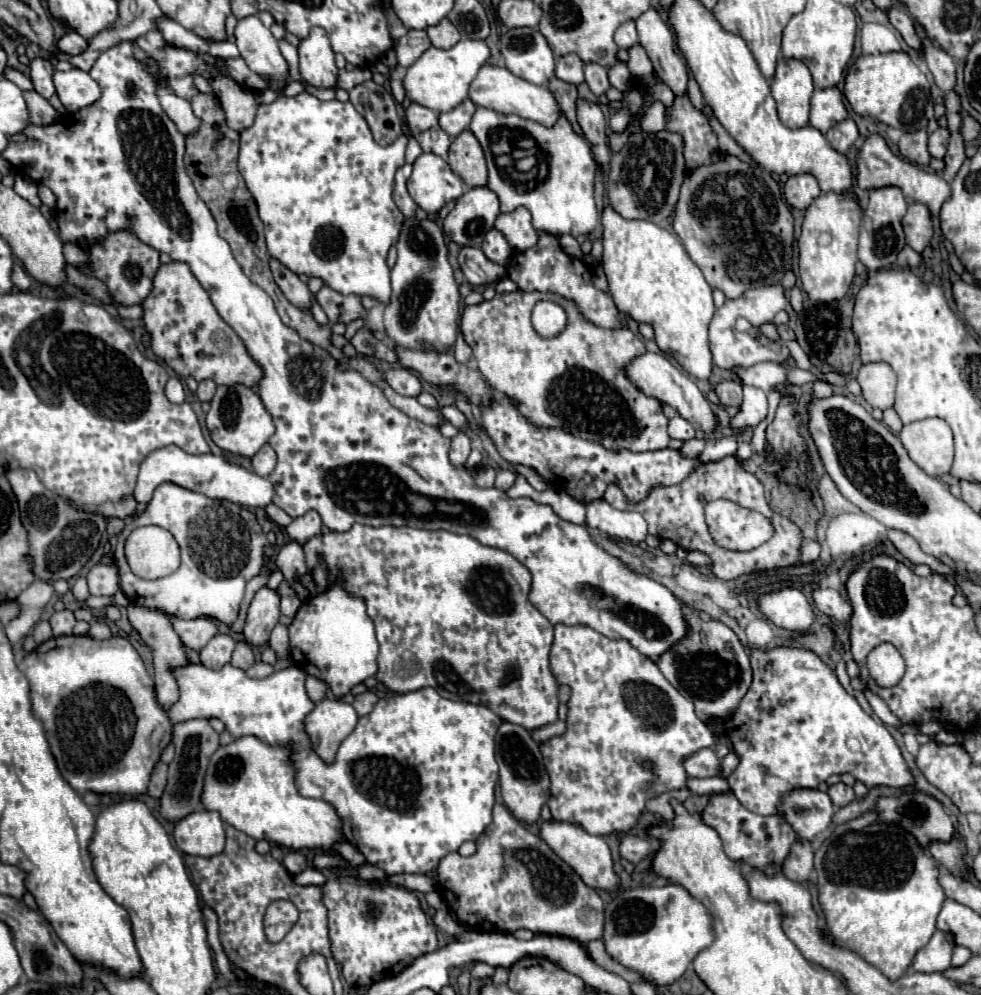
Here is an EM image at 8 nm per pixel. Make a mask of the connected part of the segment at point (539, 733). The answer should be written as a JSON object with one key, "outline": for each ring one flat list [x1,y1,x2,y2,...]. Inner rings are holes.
{"outline":[[556,721,556,723,544,725,544,727,536,729,536,731,532,731,532,737,534,737,536,743,540,743,540,741,546,741,546,739,550,739,550,737,562,735,564,729,566,729,566,723,564,723,564,721]]}

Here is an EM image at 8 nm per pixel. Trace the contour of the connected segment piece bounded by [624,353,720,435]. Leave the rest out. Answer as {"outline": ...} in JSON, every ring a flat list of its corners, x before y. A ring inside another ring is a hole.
{"outline":[[644,353,638,355,636,359,632,359,632,363,628,363,628,367,624,367,628,379,632,379,632,383,636,383,636,387,640,391,644,391,644,395,660,399,660,403,666,403,670,407,676,409,676,413,686,419,694,429,704,431,706,435,712,435,718,425,720,419,712,409,712,403,700,393,700,389,696,387,696,383,692,379,688,379,668,357,664,357,662,353]]}

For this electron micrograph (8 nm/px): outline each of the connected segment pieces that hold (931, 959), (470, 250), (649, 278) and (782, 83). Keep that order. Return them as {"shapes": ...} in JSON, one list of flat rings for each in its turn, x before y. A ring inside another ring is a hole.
{"shapes":[[[936,931,930,939,930,943,926,947,922,947,916,957,914,957,914,971,920,973,942,973,950,967,950,959,952,959,952,951,954,951,956,943,952,939,952,933,946,931]],[[462,247,458,255,460,269,470,285,474,287,486,287,496,279,502,279,506,275,506,269,486,259,486,255,476,247]],[[610,205,602,213,602,227,602,267,618,311,638,323,652,325,660,351,674,357,692,377,710,379,714,363,708,343,708,323,716,307,710,285,696,263,690,261,680,239,650,221,628,221]],[[780,59,770,87,778,103,780,121,790,129,806,127,810,113,810,97,814,91,808,67,798,59]]]}

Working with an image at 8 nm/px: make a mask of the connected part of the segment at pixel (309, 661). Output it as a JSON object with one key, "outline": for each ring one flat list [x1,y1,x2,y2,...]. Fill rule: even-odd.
{"outline":[[342,575,322,593,308,597,298,609,294,621,288,625,290,653,302,671,324,681,336,697,344,697,350,689,378,671,378,641,374,623,366,613,364,599,348,595,342,587]]}

